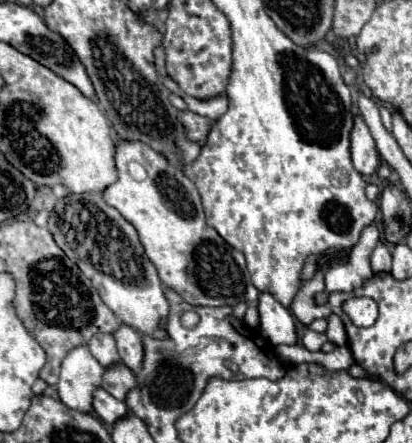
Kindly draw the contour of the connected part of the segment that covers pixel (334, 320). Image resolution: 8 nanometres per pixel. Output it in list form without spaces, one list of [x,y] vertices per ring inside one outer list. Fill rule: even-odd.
[[[331,314],[328,321],[328,327],[325,332],[327,338],[337,346],[344,346],[347,343],[347,335],[343,322],[336,314]]]

